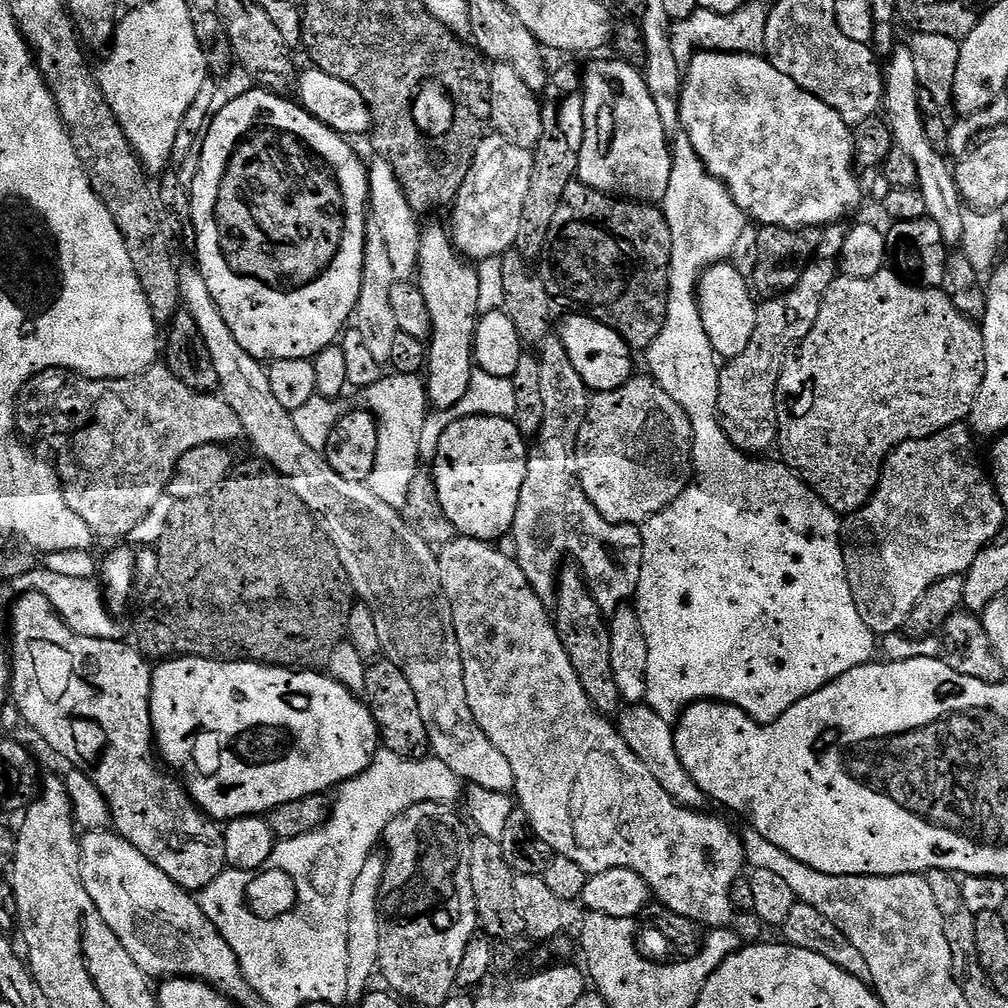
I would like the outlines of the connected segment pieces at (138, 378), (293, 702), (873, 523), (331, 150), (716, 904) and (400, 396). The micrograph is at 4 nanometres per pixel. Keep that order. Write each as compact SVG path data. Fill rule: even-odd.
M160 362L142 373L118 379L92 380L89 377L81 376L78 372L71 372L60 368L48 369L45 372L38 373L30 378L28 385L24 387L23 392L20 394L20 399L16 405L16 424L21 437L41 436L57 452L54 464L58 469L60 483L64 485L67 502L77 512L84 514L87 524L92 528L93 535L96 535L99 539L100 537L120 538L116 540L127 538L132 530L154 510L156 504L161 503L165 499L168 484L172 480L172 476L176 472L176 466L183 454L189 453L192 449L197 449L198 446L210 444L230 446L232 442L238 439L242 440L244 436L244 427L242 426L241 419L234 412L234 408L223 400L223 397L213 393L195 391L182 383L167 365Z
M197 660L168 664L168 667L157 664L152 673L151 714L152 735L157 749L162 753L163 763L179 777L193 802L217 822L237 820L243 816L264 816L286 802L294 802L294 798L319 796L332 787L335 789L364 772L380 750L379 728L371 708L341 682L316 670L273 668L271 664L252 664L249 661L242 665L201 663Z
M958 423L933 436L899 444L884 462L872 499L859 512L847 517L842 543L850 590L862 622L877 637L899 633L922 594L942 578L964 576L974 558L1006 526L1006 509L998 498L989 469L980 465L975 442L971 427Z
M256 86L253 92L242 93L241 96L234 97L229 104L221 103L203 134L202 143L198 148L200 165L196 168L196 177L192 182L190 180L193 226L196 227L194 249L198 267L206 278L206 286L210 286L210 294L214 294L214 302L218 302L218 310L222 310L222 318L226 318L226 326L230 326L234 338L238 338L238 346L242 346L246 354L261 362L286 358L312 360L323 348L330 347L332 343L333 347L341 339L346 328L344 323L353 319L362 290L364 247L370 231L370 195L366 164L360 161L359 154L348 145L351 143L343 135L311 116L295 99L284 99L288 98Z
M460 536L443 545L439 549L438 559L442 586L446 590L454 614L454 630L458 634L458 646L464 663L466 698L470 702L470 710L486 738L490 738L490 742L494 742L494 746L498 746L498 750L502 750L502 754L506 755L506 762L510 762L510 770L514 770L516 779L514 796L518 801L519 811L527 814L530 826L534 826L534 834L538 834L538 838L542 838L542 842L546 842L546 846L550 846L555 855L570 858L570 862L582 866L582 870L586 870L589 875L605 873L606 870L615 868L629 868L642 874L644 881L652 887L653 897L663 907L674 910L674 914L690 918L695 924L708 930L729 927L731 920L736 916L736 908L732 905L732 887L735 886L740 871L745 871L746 868L741 833L735 832L720 816L707 816L707 811L684 808L674 802L674 798L670 798L670 794L666 794L666 790L658 786L658 778L654 778L654 774L646 770L646 762L642 762L642 758L638 758L638 754L630 750L630 746L620 736L619 727L609 717L596 711L586 690L583 689L582 682L579 681L578 671L570 660L566 646L562 644L562 638L559 637L559 631L550 615L549 605L541 601L534 592L517 560L500 554L495 543L471 540L469 536Z
M384 374L378 382L374 382L374 386L363 389L362 396L363 407L372 413L376 425L380 427L375 471L377 480L374 480L374 484L382 490L386 506L398 510L404 505L404 497L410 494L410 482L414 482L422 464L420 439L424 420L430 411L428 385L420 376ZM395 464L396 472L392 472Z

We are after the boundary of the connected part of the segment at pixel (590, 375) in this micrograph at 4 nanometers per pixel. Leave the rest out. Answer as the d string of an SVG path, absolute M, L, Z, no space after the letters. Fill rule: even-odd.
M568 316L559 321L558 335L562 346L566 346L566 354L570 354L570 362L574 362L574 370L582 374L582 382L593 393L613 392L633 379L632 356L634 350L614 329L596 321L593 316Z

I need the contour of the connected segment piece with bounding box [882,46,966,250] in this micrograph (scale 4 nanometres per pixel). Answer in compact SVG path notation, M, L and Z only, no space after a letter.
M897 47L889 57L884 73L882 116L888 121L888 129L892 132L895 147L902 149L909 158L914 158L914 166L918 166L918 191L922 198L926 198L927 219L938 222L938 230L942 230L945 244L949 249L956 250L963 242L963 216L966 205L956 185L953 165L948 165L944 161L945 153L934 150L934 146L930 146L930 138L926 138L924 115L920 109L921 91L911 47Z

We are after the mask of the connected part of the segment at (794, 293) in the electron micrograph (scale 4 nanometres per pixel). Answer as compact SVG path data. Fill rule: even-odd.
M844 222L830 224L823 229L818 250L798 280L798 286L781 296L765 299L757 307L754 338L750 340L750 346L721 367L716 415L720 417L720 425L728 435L728 441L739 452L768 454L777 443L780 406L776 391L784 372L784 363L789 354L803 342L806 334L814 330L814 322L818 322L826 290L830 290L838 275L840 251L848 237L848 230L849 225Z

